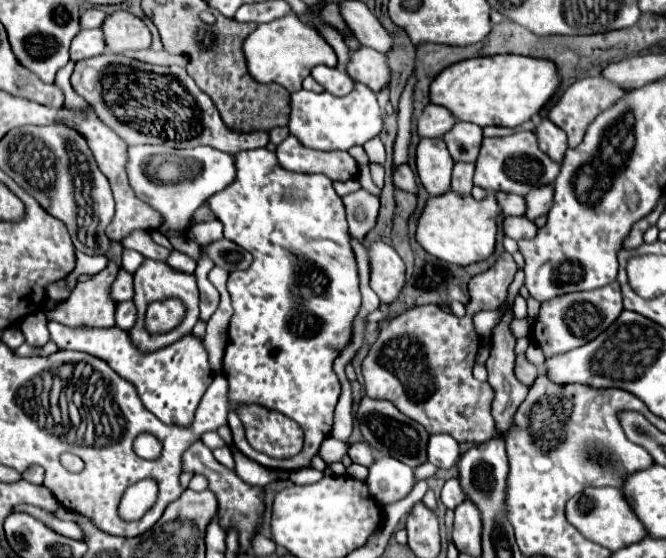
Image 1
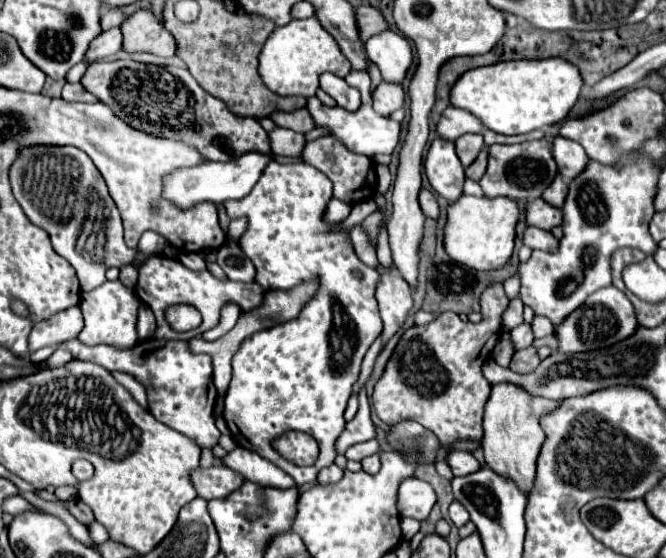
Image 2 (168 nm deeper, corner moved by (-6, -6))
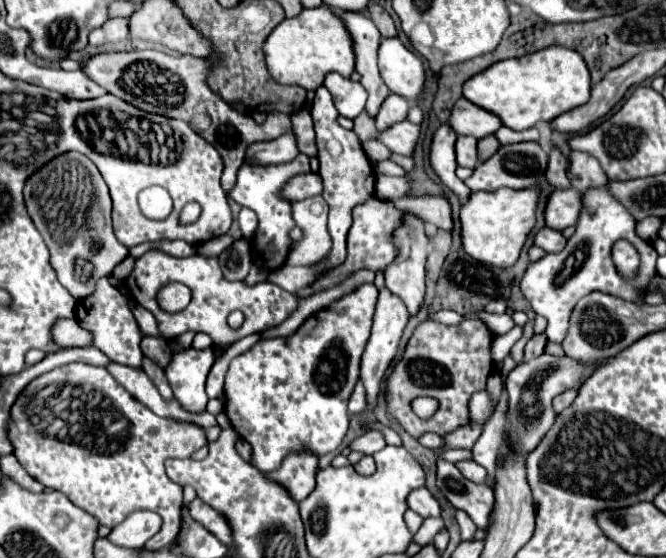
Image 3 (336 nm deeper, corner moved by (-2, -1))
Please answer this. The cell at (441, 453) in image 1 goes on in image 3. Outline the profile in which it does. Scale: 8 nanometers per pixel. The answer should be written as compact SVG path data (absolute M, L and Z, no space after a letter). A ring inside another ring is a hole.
M466 460L466 462L456 462L456 468L464 474L464 478L468 478L470 482L486 482L486 470L476 464L474 460Z

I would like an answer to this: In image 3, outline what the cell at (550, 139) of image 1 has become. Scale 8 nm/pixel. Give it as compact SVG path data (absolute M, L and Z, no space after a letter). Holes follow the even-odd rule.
M572 152L570 154L570 166L568 166L568 180L570 186L578 192L590 190L590 186L606 186L608 178L602 170L600 162L584 152Z

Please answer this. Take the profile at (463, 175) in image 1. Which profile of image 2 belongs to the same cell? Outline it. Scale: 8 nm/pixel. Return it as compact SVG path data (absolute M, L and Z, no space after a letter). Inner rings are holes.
M484 149L484 151L480 151L480 155L476 157L476 161L474 161L470 167L466 167L466 177L472 179L472 181L480 181L480 177L482 177L484 171L486 171L486 161L488 161L488 153L486 153L486 149Z

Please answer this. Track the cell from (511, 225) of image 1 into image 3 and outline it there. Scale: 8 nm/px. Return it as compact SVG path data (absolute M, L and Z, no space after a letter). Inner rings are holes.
M548 226L542 228L542 230L536 234L536 240L534 240L534 244L540 246L542 250L546 250L546 252L560 252L560 250L564 250L566 242L568 242L568 240L562 236L562 232L550 230Z

